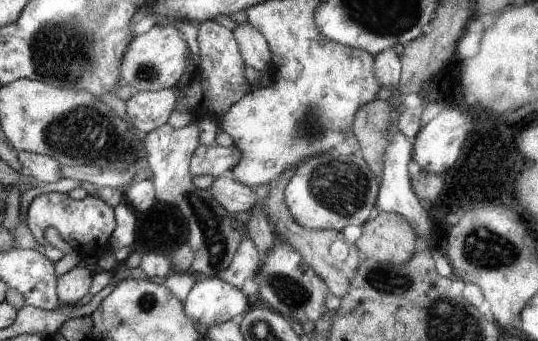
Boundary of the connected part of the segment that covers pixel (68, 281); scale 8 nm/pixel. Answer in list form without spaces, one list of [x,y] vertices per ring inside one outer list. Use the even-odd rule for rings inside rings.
[[[85,264],[73,267],[71,271],[57,279],[56,291],[60,304],[80,305],[89,298],[94,279],[94,270]]]

